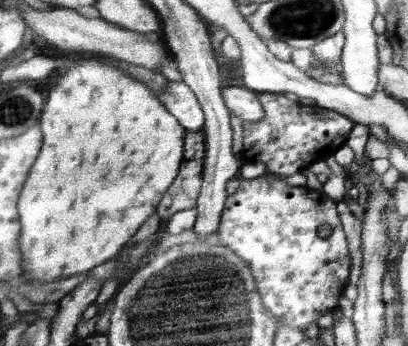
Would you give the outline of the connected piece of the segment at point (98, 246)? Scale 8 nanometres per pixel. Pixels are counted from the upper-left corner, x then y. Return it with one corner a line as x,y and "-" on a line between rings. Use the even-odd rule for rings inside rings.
63,58
63,66
65,66
65,74
61,80
57,80
53,90
49,90
45,108
43,108
43,114
39,120
41,122
39,126
43,128
43,156
39,156
39,164
35,164
35,172
31,172
31,180
27,180
27,188
23,188
23,196
19,198
19,208
17,208
19,218
21,218
19,246
23,252
23,260
29,262
29,264
23,264
21,275
27,279
45,278
45,280
37,280
37,282
28,280
27,283
51,283
79,273
86,274
91,271
93,266
113,258
113,254
117,254
121,250
121,246
139,230
139,226
157,210
161,196
171,186
171,182
177,176
183,161
186,128
180,124
178,117
165,110
165,106
159,102
159,98
153,94
154,91
151,88
147,88
143,82
135,77
131,77
127,71
113,67
111,63
103,63
103,61
95,59
69,60
69,58

